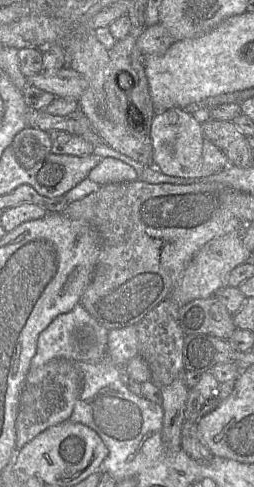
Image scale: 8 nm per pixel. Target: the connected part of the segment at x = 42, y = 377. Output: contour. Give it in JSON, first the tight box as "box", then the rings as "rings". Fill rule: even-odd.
{"box":[16,359,82,450],"rings":[[[53,359],[28,371],[20,393],[16,417],[16,448],[20,450],[45,429],[70,418],[82,387],[82,377],[76,364],[66,359]]]}

